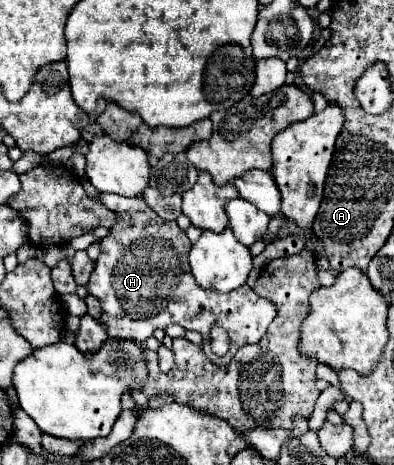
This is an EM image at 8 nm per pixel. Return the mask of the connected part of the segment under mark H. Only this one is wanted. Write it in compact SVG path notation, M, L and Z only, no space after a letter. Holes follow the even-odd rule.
M100 194L100 200L114 212L120 212L122 220L126 220L126 224L116 224L102 240L100 258L96 260L90 282L86 284L88 292L102 304L102 322L110 338L132 338L144 342L158 328L166 330L170 324L180 324L188 330L198 330L204 336L202 348L206 356L216 366L226 366L238 348L254 344L266 334L276 316L274 304L260 298L248 286L228 294L198 286L188 266L192 242L176 222L162 220L148 208L142 196L122 198L118 194ZM130 220L138 226L138 236L126 236L126 232L122 232L122 228L130 228ZM214 326L222 326L228 332L230 350L224 356L214 354L210 348L210 332Z

